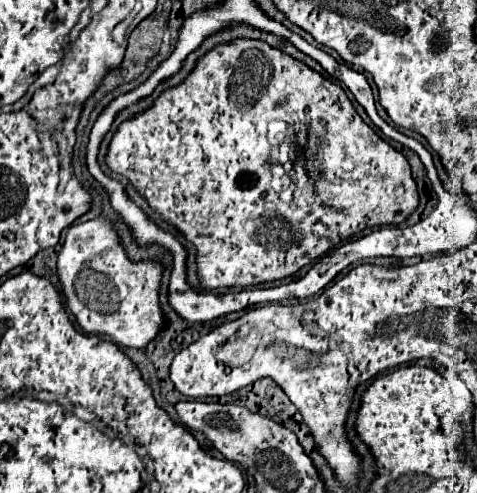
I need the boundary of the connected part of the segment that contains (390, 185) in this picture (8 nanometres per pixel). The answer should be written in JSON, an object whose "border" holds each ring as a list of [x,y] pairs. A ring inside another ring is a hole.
{"border":[[[235,38],[231,42],[217,44],[197,60],[195,68],[181,84],[167,88],[149,110],[121,122],[105,156],[107,166],[125,176],[147,200],[151,210],[155,210],[169,226],[177,228],[195,246],[199,286],[207,290],[233,286],[247,288],[293,276],[299,268],[311,264],[321,254],[327,254],[331,248],[365,228],[397,226],[405,222],[419,206],[417,184],[411,176],[407,158],[381,140],[371,126],[361,120],[345,90],[323,78],[305,62],[299,62],[275,48],[263,50],[263,46],[269,44],[253,38]],[[273,116],[275,120],[281,116],[279,119],[287,123],[299,117],[299,121],[308,124],[308,140],[302,152],[307,156],[305,166],[311,174],[313,186],[321,186],[315,186],[315,196],[305,200],[305,210],[295,202],[291,202],[289,208],[283,208],[283,202],[279,202],[277,208],[275,202],[279,196],[271,188],[269,172],[257,172],[257,164],[263,162],[263,156],[257,156],[257,142],[263,140],[261,128],[271,122]]]}

